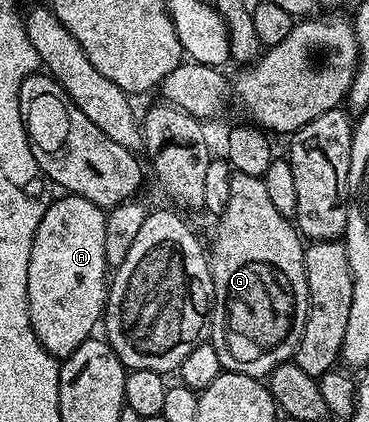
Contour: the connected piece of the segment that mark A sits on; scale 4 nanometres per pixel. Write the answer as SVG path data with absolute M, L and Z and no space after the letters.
M66 194L63 197L63 200L58 200L55 204L50 204L47 208L44 208L42 217L40 218L40 226L34 231L34 241L32 242L30 261L28 262L28 306L30 307L32 330L36 334L36 338L44 346L44 350L48 350L48 354L52 354L56 358L71 356L85 340L89 340L95 335L94 327L97 324L99 327L100 321L103 319L106 311L106 293L108 291L108 267L105 260L104 246L107 213L100 206L88 202L88 198L84 198L83 196Z

